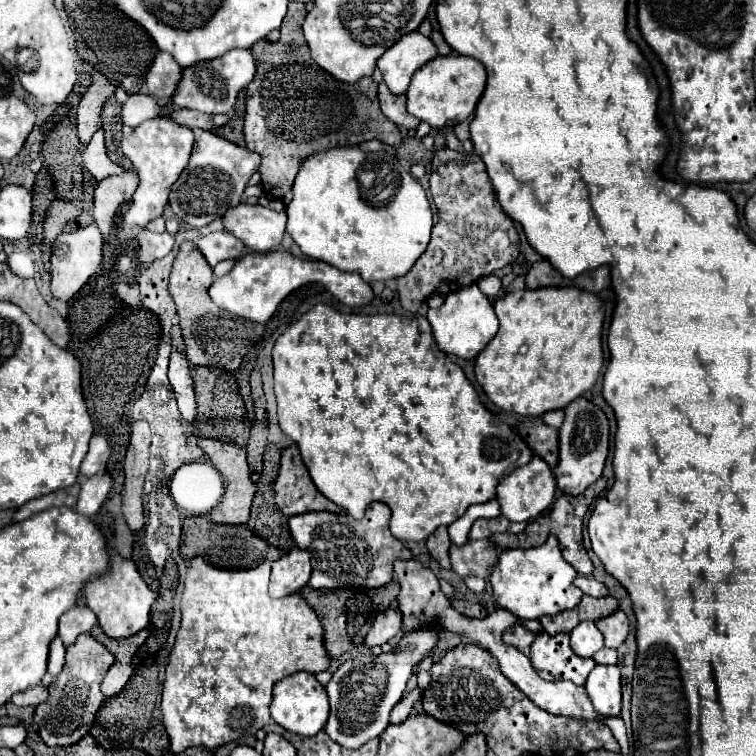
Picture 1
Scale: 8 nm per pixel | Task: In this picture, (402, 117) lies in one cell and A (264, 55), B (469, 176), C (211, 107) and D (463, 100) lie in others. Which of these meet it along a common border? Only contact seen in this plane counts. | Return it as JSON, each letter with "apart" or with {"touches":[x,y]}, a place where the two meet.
{"A":{"touches":[381,109]},"B":"apart","C":"apart","D":{"touches":[408,111]}}

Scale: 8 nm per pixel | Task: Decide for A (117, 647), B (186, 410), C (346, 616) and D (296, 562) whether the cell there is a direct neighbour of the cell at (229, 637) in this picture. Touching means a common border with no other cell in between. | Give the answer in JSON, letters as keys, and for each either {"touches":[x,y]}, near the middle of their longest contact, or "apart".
{"A":"apart","B":"apart","C":{"touches":[319,621]},"D":{"touches":[269,586]}}

